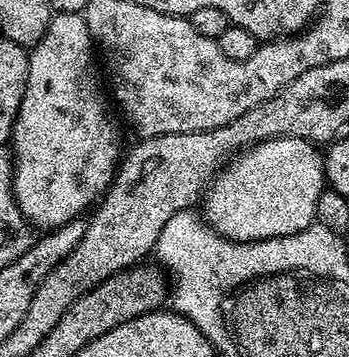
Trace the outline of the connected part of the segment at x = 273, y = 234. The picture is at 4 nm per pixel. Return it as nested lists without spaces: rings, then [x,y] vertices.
[[[296,137],[269,139],[263,143],[255,143],[253,147],[236,155],[214,177],[212,185],[206,188],[200,207],[203,207],[201,210],[210,227],[226,239],[234,239],[238,243],[255,243],[258,239],[284,237],[311,227],[315,222],[316,203],[326,186],[324,155],[315,144]]]

